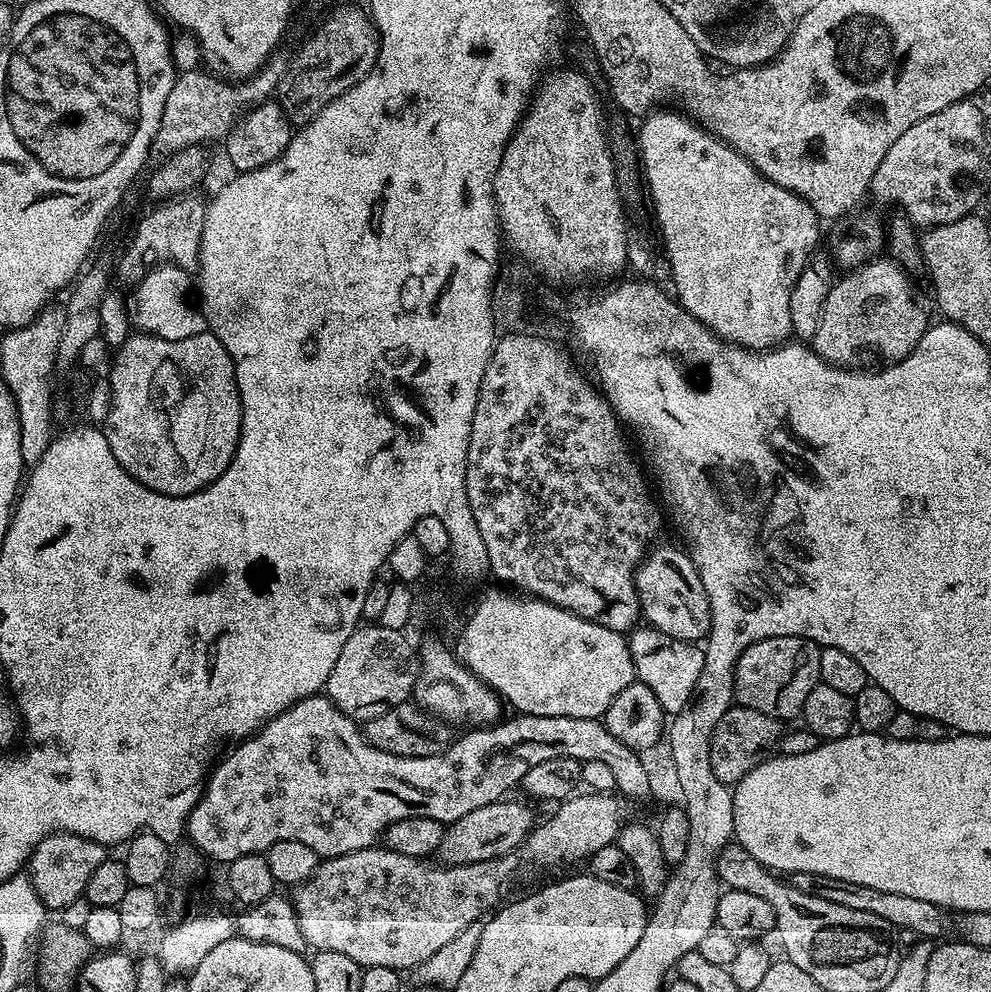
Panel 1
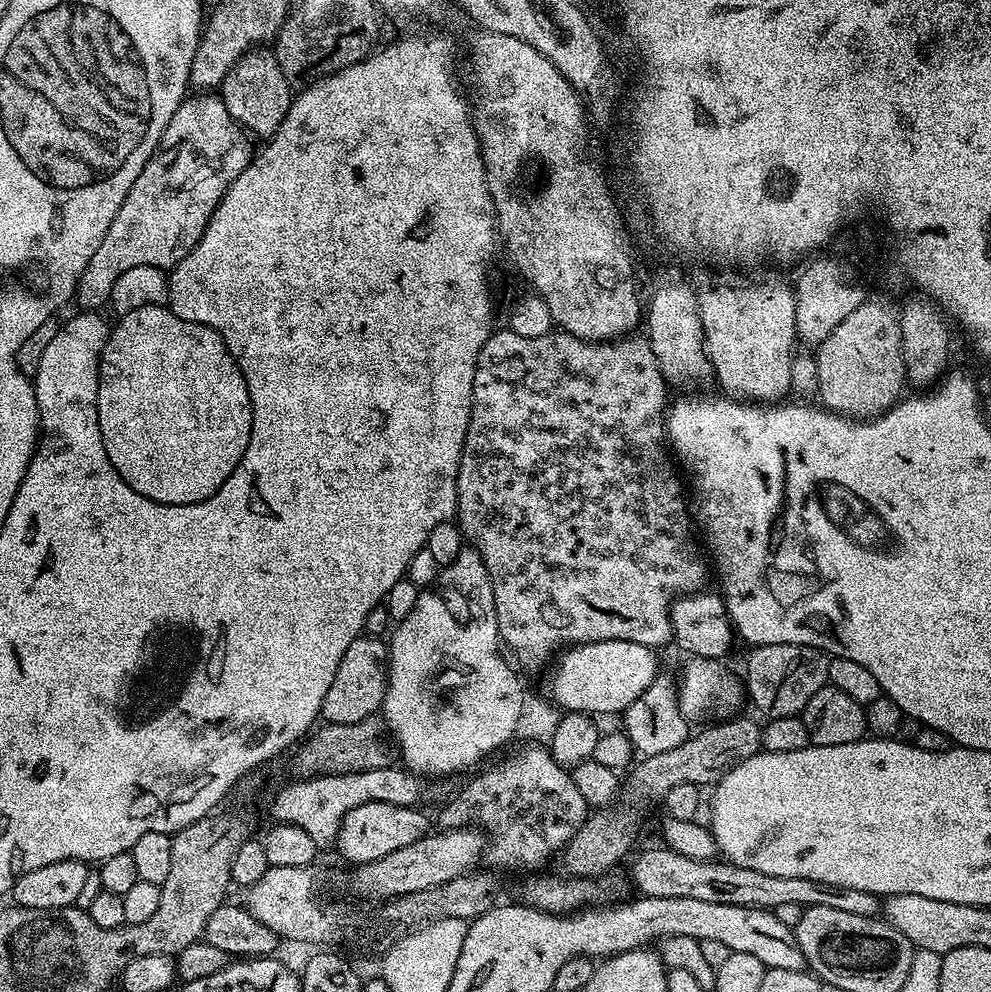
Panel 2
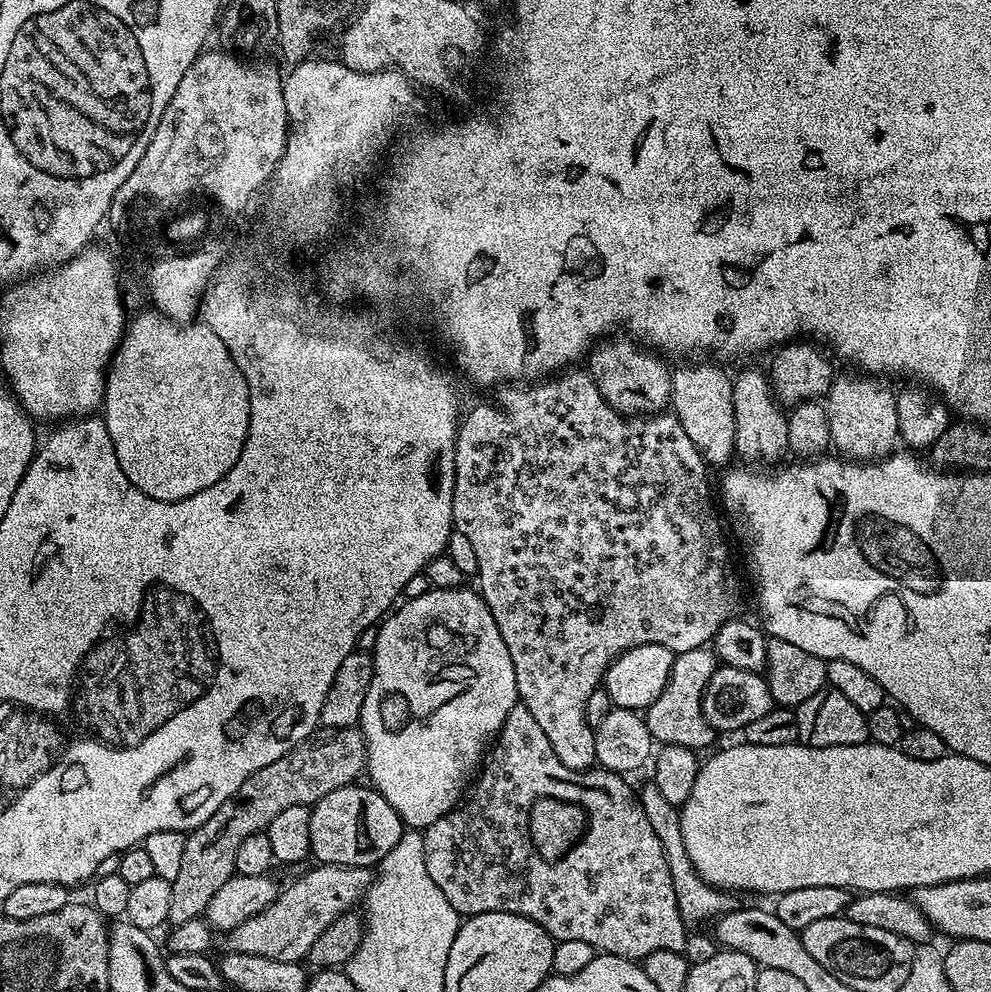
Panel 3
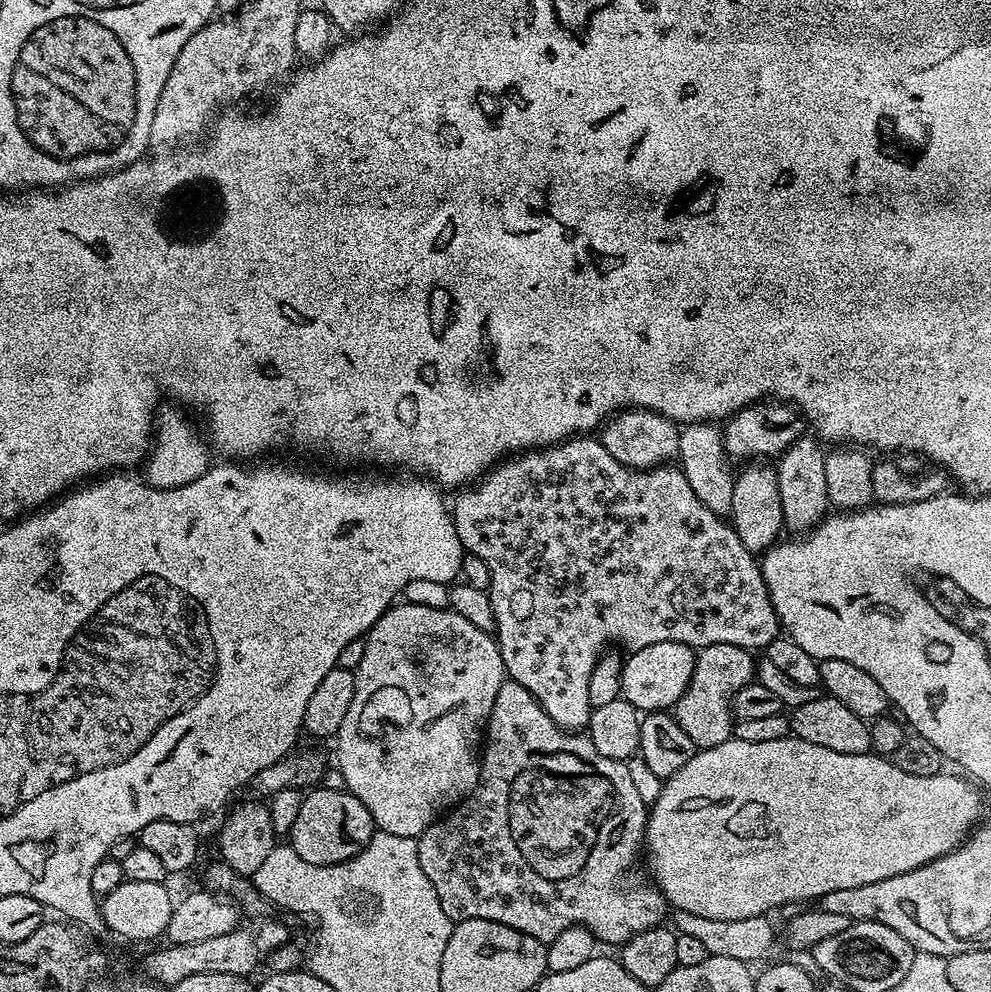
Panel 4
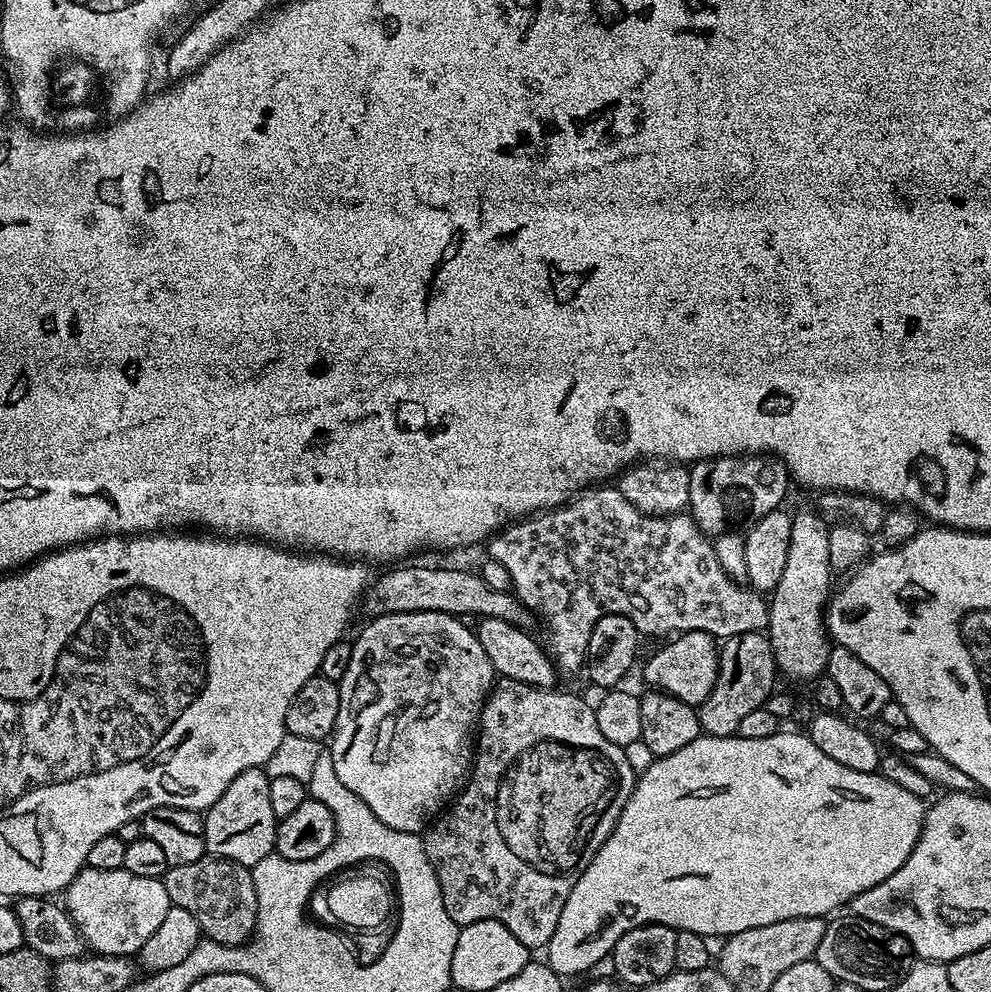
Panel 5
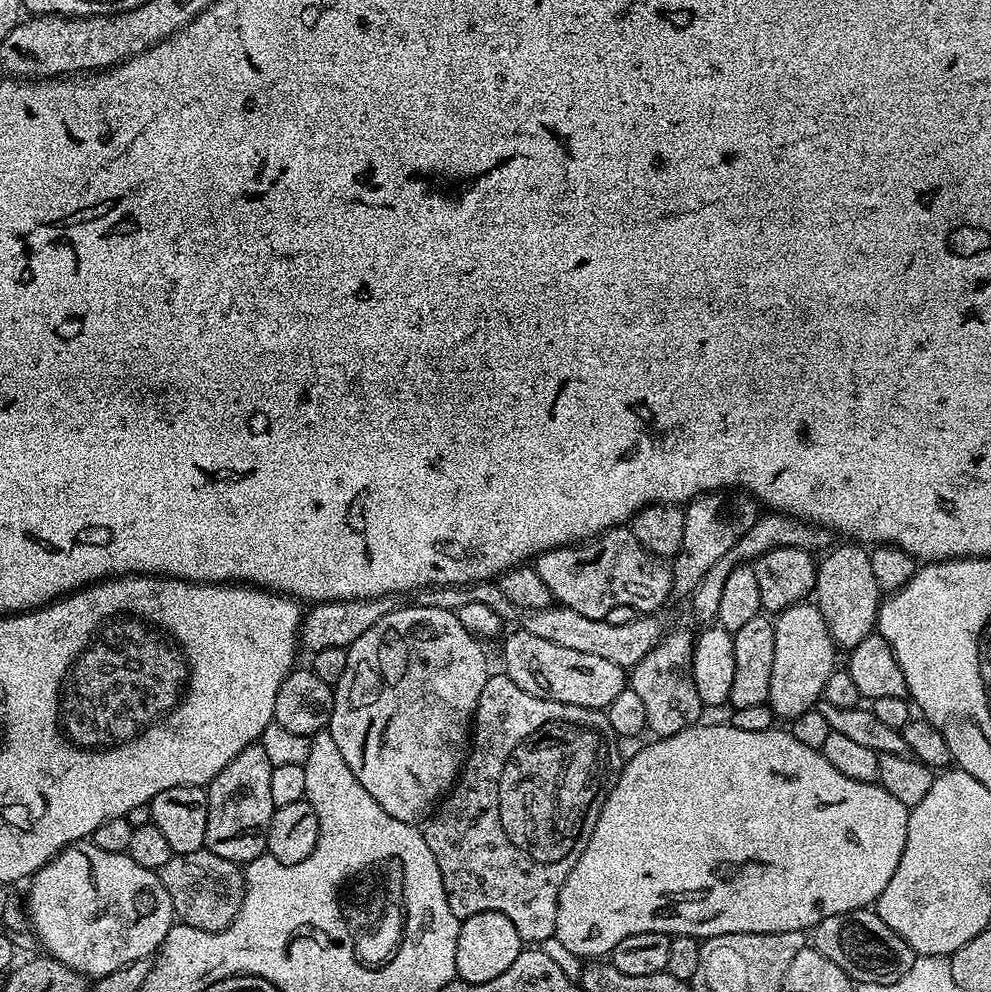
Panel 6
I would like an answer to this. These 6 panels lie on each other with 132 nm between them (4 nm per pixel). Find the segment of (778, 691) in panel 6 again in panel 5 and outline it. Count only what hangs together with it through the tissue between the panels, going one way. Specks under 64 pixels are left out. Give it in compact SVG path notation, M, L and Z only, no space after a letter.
M812 512L791 513L790 550L786 554L782 579L770 593L766 629L768 641L772 643L777 669L783 675L785 672L792 680L809 682L815 681L828 666L830 637L826 609L834 579L828 541L830 528L823 516Z

